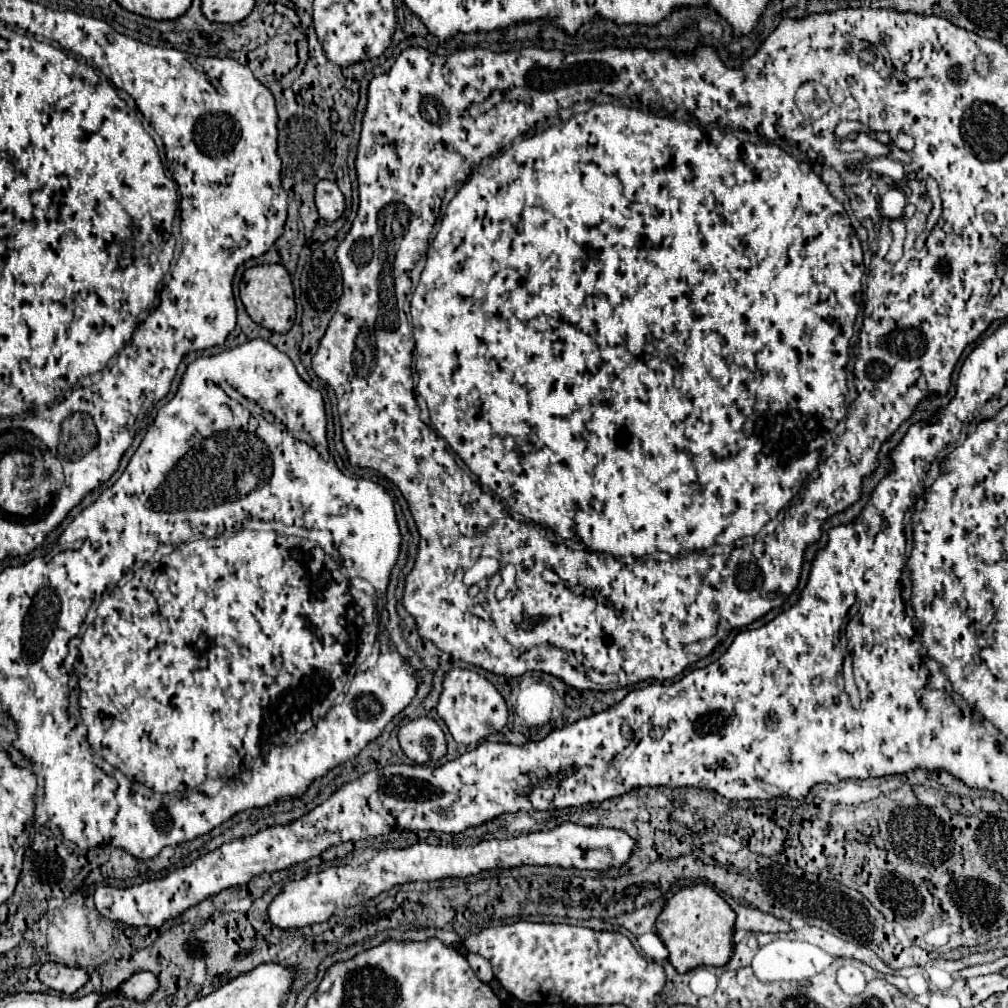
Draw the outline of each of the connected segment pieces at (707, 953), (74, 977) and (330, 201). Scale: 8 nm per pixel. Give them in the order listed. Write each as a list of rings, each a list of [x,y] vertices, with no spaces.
[[[710,884],[684,886],[668,898],[656,920],[656,930],[670,952],[668,960],[674,970],[686,974],[698,966],[726,966],[734,954],[734,918],[730,904]]]
[[[46,962],[38,970],[38,980],[56,992],[74,994],[86,984],[88,974],[82,968],[68,968],[56,962]]]
[[[330,180],[318,182],[316,192],[314,192],[314,202],[316,202],[318,214],[328,222],[338,220],[344,212],[344,194]]]

